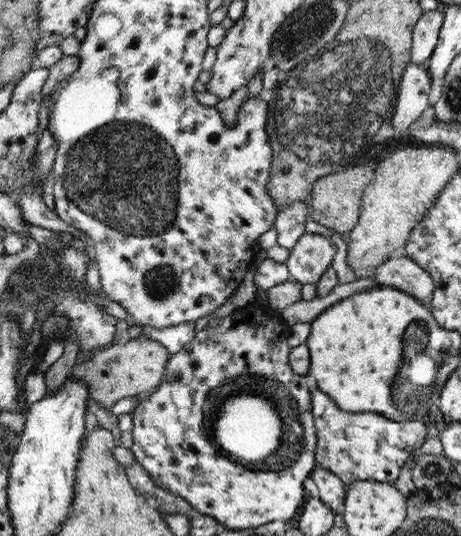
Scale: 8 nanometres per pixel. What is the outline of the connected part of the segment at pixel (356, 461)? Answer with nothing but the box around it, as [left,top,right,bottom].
[312,384,427,485]

